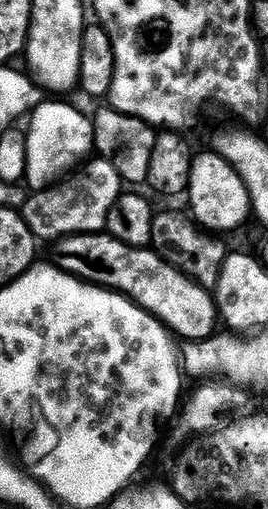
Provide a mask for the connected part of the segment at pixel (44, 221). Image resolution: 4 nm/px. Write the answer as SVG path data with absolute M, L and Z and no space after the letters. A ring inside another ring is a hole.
M95 157L84 162L55 186L28 194L27 204L21 207L21 214L39 241L58 241L70 235L94 235L106 228L109 209L113 209L120 194L121 180L117 169L113 169L109 161Z

